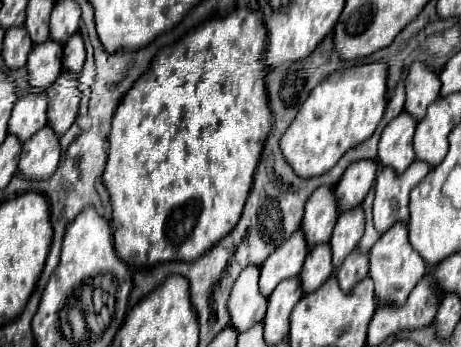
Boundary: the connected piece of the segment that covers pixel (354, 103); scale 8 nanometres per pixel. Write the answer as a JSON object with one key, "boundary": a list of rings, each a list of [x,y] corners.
{"boundary":[[[384,62],[360,64],[350,70],[330,74],[310,92],[298,110],[298,116],[280,140],[284,160],[288,160],[300,178],[326,174],[344,156],[344,152],[374,134],[386,108],[386,74],[388,66]]]}

